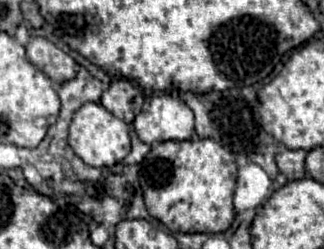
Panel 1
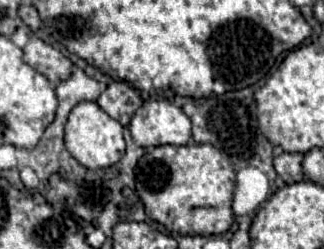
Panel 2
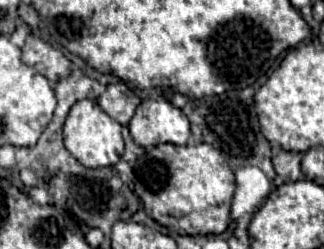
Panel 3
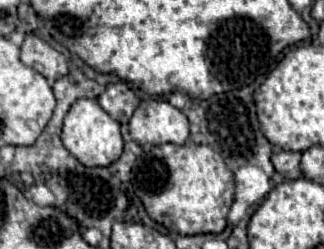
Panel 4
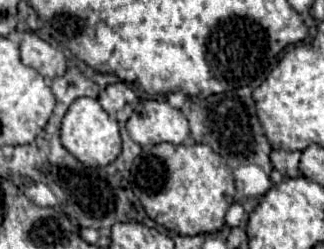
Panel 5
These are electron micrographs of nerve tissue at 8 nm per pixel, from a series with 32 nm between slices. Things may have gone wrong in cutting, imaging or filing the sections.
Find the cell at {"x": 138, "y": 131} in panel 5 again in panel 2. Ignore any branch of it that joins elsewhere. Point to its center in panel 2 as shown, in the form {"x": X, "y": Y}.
{"x": 157, "y": 123}

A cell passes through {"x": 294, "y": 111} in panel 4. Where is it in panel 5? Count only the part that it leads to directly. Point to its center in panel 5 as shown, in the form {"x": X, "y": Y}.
{"x": 319, "y": 93}

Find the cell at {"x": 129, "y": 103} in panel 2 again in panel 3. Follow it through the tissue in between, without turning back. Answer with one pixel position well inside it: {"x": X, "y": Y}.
{"x": 120, "y": 102}

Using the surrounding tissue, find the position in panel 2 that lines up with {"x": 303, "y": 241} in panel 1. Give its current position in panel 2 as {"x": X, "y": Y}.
{"x": 303, "y": 243}

